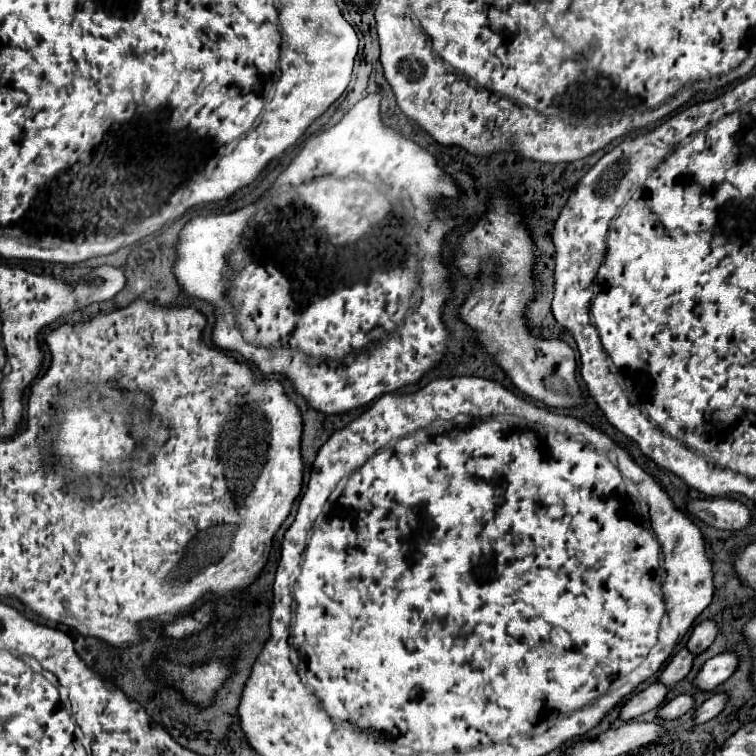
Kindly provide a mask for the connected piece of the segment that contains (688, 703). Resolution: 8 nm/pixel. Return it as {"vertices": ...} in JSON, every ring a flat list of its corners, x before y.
{"vertices":[[677,695,675,699,663,703,663,705,657,709,657,719,659,719,659,721,677,719,677,717,681,717,683,713,687,713,691,707,693,707,693,697,691,697,691,695]]}

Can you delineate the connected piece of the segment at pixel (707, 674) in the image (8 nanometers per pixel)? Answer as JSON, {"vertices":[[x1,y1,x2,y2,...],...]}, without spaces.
{"vertices":[[727,651,719,653,701,667,701,671,693,679,693,687,697,687,699,691,713,691,733,675,735,667,737,667,735,653,727,653]]}

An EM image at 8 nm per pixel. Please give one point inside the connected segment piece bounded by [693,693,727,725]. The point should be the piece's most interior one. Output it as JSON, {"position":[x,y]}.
{"position":[711,707]}

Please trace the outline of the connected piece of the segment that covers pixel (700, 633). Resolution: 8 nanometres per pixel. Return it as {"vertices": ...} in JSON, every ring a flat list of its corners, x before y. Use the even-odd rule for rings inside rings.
{"vertices":[[703,621,703,623,699,623,693,629,693,633,691,633,689,641,687,641,687,649,693,655,699,655,699,653,703,653,713,643,715,637,717,637,717,625,715,625,715,621]]}

